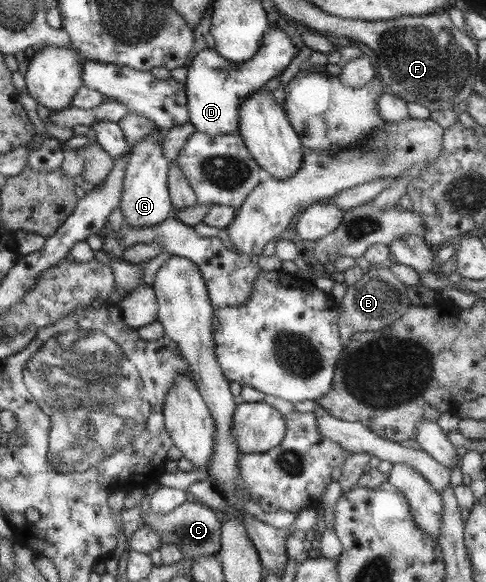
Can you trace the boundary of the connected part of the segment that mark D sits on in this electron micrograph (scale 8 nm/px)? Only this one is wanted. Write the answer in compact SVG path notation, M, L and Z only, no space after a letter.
M271 28L264 38L260 52L245 62L229 62L217 52L217 49L209 44L194 57L193 62L187 67L188 73L185 86L189 100L189 113L191 124L196 131L209 135L209 137L221 137L221 135L240 134L239 126L241 116L239 111L243 107L243 100L253 97L261 91L263 86L281 76L283 70L293 62L297 56L297 43L281 28Z

